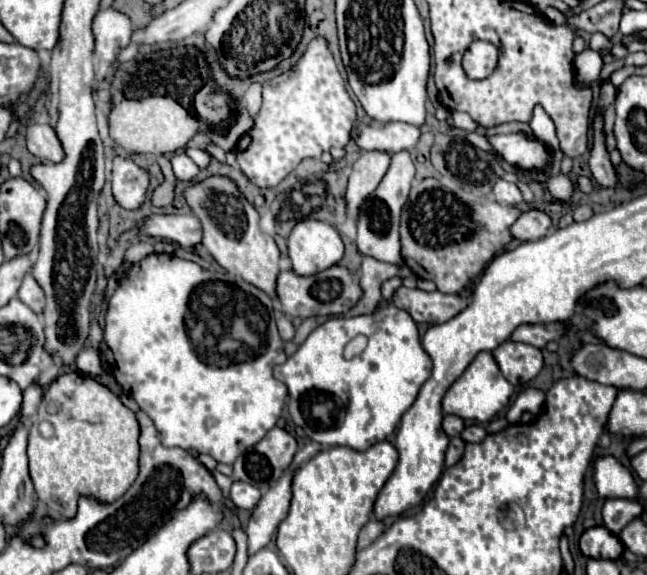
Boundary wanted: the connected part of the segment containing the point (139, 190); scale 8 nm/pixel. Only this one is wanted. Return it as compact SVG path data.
M114 157L110 169L114 201L128 211L138 209L150 187L150 173L138 167L130 157Z

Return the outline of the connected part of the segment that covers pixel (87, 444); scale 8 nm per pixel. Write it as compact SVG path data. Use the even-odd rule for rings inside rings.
M64 373L58 379L52 381L50 389L46 391L44 401L56 401L60 403L56 413L42 411L36 421L30 427L30 439L28 439L28 459L30 459L30 475L38 493L38 499L44 501L48 507L52 507L60 517L74 517L76 515L76 501L80 495L92 495L98 501L112 503L120 499L126 489L134 483L138 475L138 421L134 413L122 405L122 401L102 383L94 381L92 377L84 373ZM42 421L48 421L52 425L52 435L44 437L38 429Z

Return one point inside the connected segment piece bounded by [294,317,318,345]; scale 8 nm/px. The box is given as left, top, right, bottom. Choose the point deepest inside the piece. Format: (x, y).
(307, 326)

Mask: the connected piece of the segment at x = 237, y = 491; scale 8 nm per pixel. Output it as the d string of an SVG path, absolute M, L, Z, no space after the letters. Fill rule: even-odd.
M238 481L230 489L230 499L234 501L234 505L238 509L254 509L258 499L260 499L260 491L254 485Z

